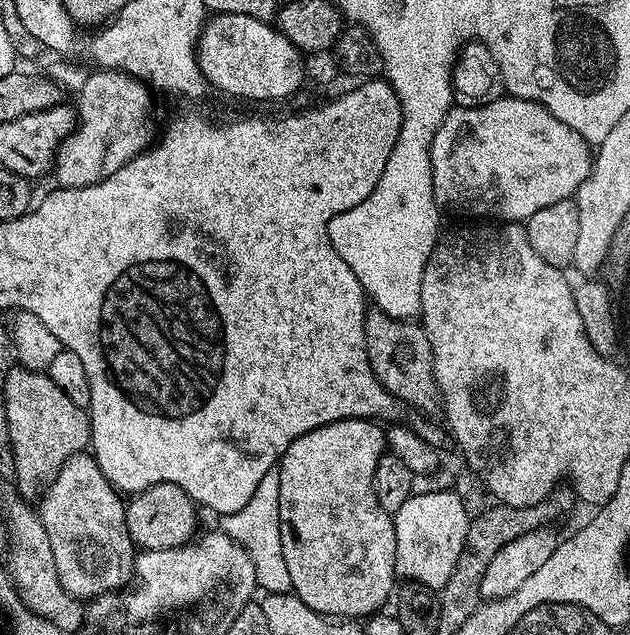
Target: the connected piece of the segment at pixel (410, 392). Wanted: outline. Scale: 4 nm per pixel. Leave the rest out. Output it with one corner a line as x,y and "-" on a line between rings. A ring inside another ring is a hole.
372,310
364,318
364,341
372,373
378,382
401,405
417,408
420,414
441,407
440,391
432,369
432,351
423,327
416,322
395,320
385,312

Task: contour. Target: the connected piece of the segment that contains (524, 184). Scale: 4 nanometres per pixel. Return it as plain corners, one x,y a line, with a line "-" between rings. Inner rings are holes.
505,94
486,106
453,107
440,123
430,146
432,185
437,205
449,204
460,212
496,222
527,222
542,210
542,206
573,199
588,177
592,161
590,145
574,129
566,126
566,122
558,122
550,110
533,100
523,100
511,94

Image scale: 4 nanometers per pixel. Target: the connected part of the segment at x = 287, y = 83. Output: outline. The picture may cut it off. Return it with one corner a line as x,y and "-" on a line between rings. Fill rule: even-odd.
221,12
209,15
204,22
204,29
200,31
200,41
196,43
196,61
200,64
200,69
204,75
205,81
212,84
220,92
225,92
228,96
237,96
240,100
284,100
287,96
292,96
300,88
300,83
305,83
306,73
304,70
304,56
300,49
294,46
280,33
280,29
273,26
269,21
250,18
250,14
222,14

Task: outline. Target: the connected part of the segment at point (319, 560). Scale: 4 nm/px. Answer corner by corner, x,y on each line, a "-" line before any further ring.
344,419
339,420
338,422
327,424
326,426
316,427
312,431
308,431
302,437
295,439
294,442
290,444
286,451
280,458
280,463
278,465
279,470
279,481
281,483
281,489
279,491
279,529
282,533
282,552
283,560
286,562
286,566
289,567
290,580
292,584
293,593
300,597
304,604
308,605
314,612
317,612
328,618
347,618
355,619
362,616
361,618
368,618
376,614
383,606
381,606
387,599
391,599
393,595
395,586
396,586
396,550
397,550
397,538
394,537
394,526
393,526
393,517
391,513
382,510
381,506
378,504
378,498
374,495
373,480
374,480
374,469
377,466
377,462
385,455
387,449
387,435
385,429
377,422
373,420
364,420
364,419

